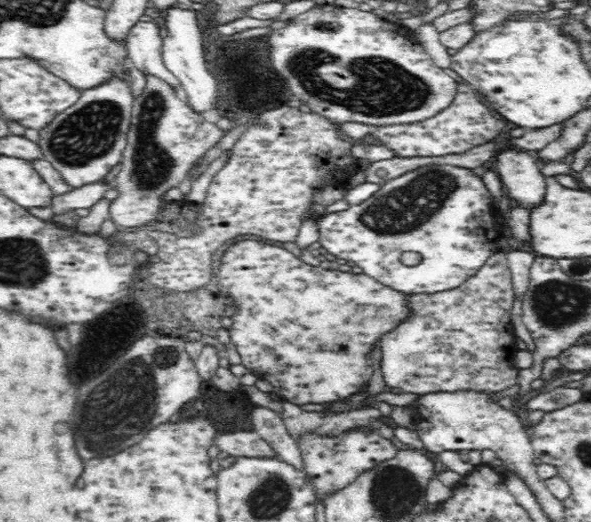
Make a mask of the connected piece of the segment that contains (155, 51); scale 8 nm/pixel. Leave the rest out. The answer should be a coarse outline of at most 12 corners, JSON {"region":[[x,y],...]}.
{"region":[[138,21],[126,35],[135,69],[166,81],[180,81],[162,60],[162,38],[154,22]]}

